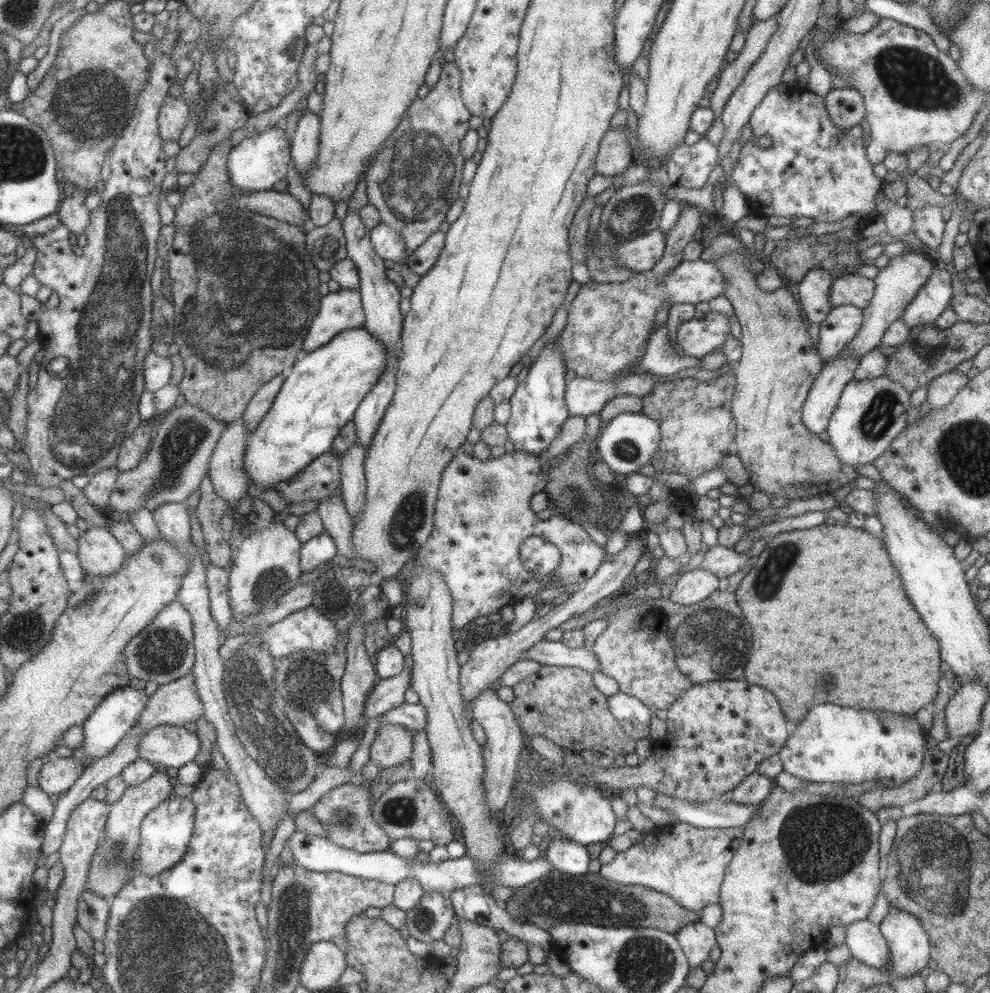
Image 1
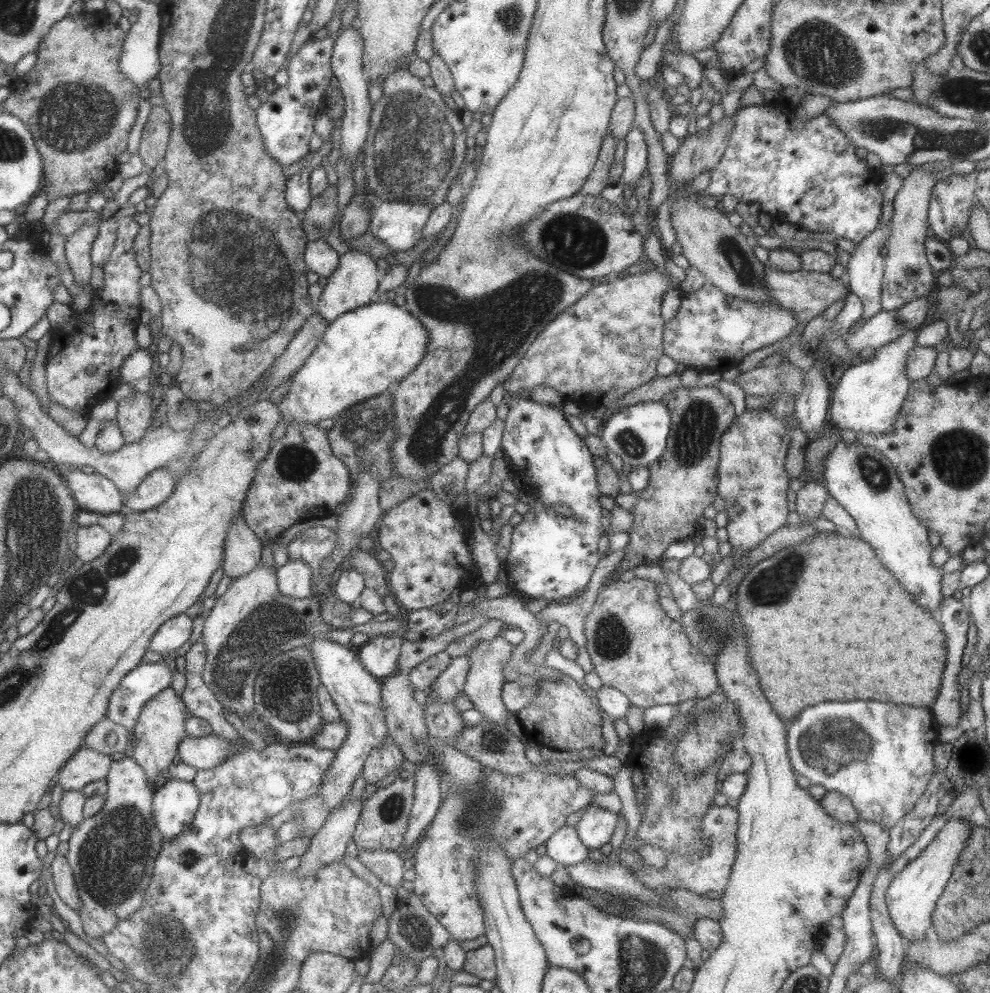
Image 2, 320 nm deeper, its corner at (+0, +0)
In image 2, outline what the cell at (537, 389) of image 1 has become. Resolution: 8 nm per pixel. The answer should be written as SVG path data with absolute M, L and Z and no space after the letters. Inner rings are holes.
M527 395L513 396L513 400L514 404L509 406L504 422L501 450L509 457L513 474L519 476L521 481L526 481L531 492L537 496L537 502L531 504L530 511L522 515L518 525L512 525L510 547L502 569L507 575L506 583L515 595L543 598L549 602L567 600L583 590L600 560L597 540L605 530L599 523L602 515L597 501L600 493L593 466L595 457L583 439L569 427L560 408L540 405ZM555 504L567 505L573 516L563 517L552 511L551 505Z

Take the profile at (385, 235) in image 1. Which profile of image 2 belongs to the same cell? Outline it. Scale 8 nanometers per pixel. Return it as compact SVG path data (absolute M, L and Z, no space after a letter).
M418 200L377 201L368 233L392 251L407 250L421 237L430 212L428 204Z

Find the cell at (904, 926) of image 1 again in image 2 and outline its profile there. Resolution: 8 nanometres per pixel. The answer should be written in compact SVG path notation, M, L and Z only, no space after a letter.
M949 817L937 830L934 838L916 858L910 860L890 881L884 899L891 924L907 943L923 940L925 931L932 924L936 900L951 876L956 860L968 841L970 822L961 817Z

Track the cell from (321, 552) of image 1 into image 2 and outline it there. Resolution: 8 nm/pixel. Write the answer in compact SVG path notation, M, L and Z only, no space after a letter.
M287 561L275 569L277 592L294 600L307 600L311 592L311 569L301 561Z

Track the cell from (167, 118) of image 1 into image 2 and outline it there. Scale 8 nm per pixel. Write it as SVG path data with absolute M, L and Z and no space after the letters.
M161 105L152 106L138 144L138 155L146 166L145 171L157 171L158 163L163 161L169 135L169 113Z

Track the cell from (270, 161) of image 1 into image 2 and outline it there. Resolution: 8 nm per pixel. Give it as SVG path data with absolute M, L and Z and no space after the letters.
M307 37L286 61L287 84L279 86L257 107L256 123L262 138L264 151L283 168L292 166L309 151L309 138L314 131L315 115L326 109L325 92L330 89L332 70L330 56L333 37L322 40Z

